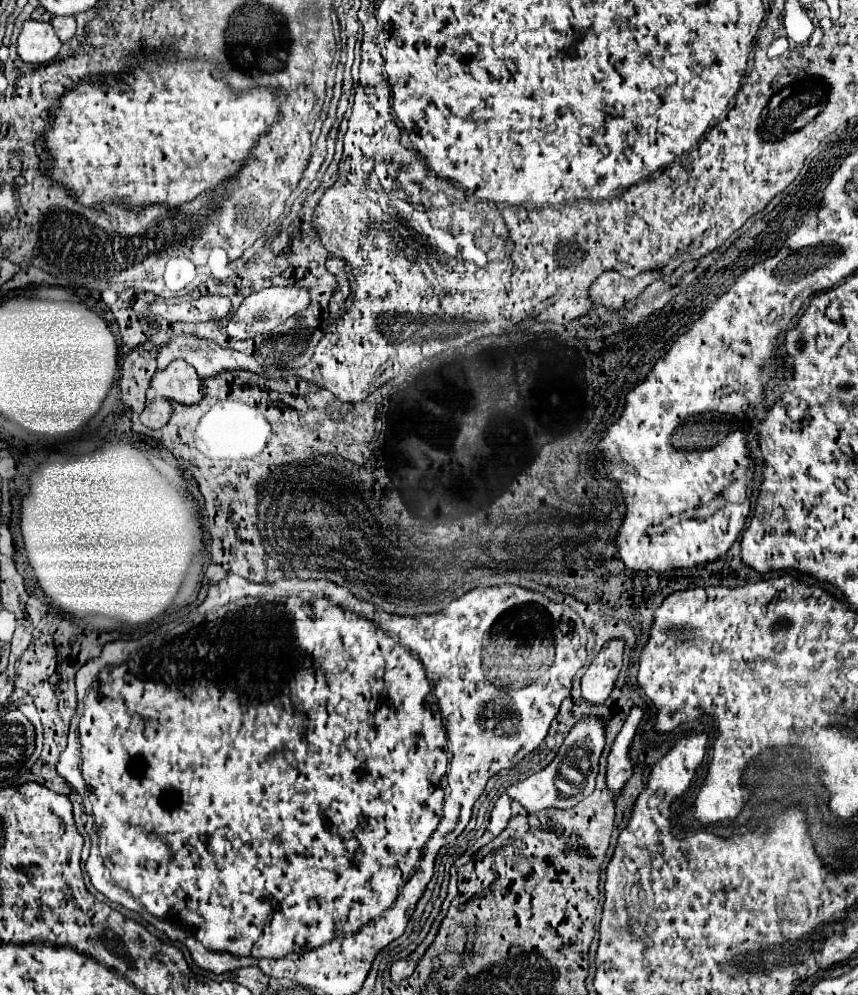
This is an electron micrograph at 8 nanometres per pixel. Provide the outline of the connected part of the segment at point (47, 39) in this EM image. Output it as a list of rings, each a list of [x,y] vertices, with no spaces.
[[[28,19],[18,37],[18,55],[26,63],[50,63],[56,59],[62,41],[50,23],[40,23]]]

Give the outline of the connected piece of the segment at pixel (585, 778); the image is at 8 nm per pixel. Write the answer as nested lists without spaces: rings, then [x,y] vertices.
[[[584,719],[564,739],[558,755],[548,767],[530,775],[528,779],[508,787],[508,797],[518,801],[528,813],[544,809],[572,809],[594,791],[594,779],[598,775],[598,759],[604,749],[604,723],[600,719]]]

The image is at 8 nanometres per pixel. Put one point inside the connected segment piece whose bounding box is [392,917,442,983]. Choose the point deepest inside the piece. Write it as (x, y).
(404, 968)

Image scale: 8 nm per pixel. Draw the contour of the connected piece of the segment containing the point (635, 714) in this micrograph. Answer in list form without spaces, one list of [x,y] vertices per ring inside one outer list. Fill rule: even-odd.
[[[634,707],[622,727],[622,731],[618,733],[618,737],[612,743],[612,751],[608,755],[608,765],[606,765],[606,785],[608,789],[614,793],[614,797],[620,795],[620,791],[624,789],[626,781],[632,775],[632,763],[628,759],[628,751],[630,751],[630,743],[644,718],[644,711]]]

